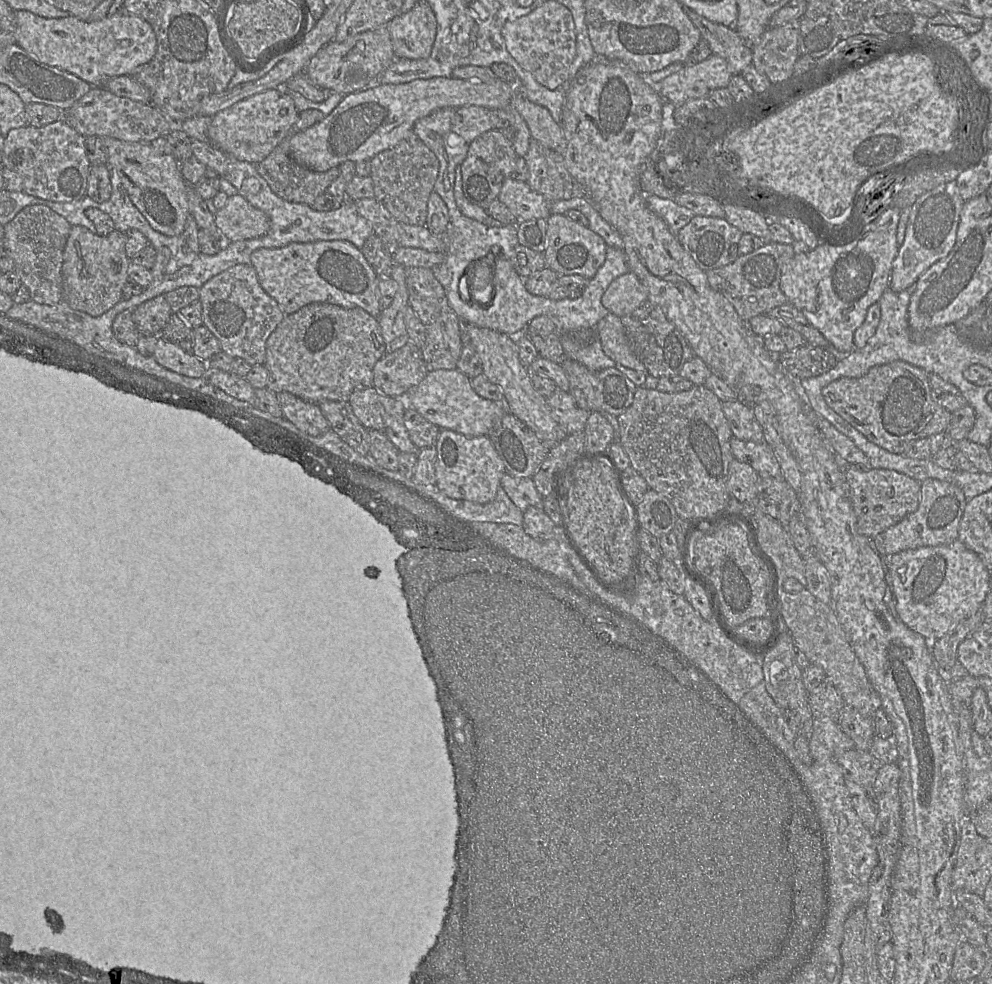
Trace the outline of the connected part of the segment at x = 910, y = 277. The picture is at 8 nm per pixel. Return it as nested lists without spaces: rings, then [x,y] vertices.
[[[955,180],[924,193],[911,206],[904,241],[893,261],[889,279],[889,288],[893,292],[912,289],[920,275],[951,252],[956,243],[960,213],[964,203]]]

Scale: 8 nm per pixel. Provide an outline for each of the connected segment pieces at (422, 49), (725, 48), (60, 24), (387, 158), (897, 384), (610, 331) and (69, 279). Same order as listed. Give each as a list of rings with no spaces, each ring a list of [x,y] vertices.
[[[417,2],[411,10],[394,17],[385,27],[397,59],[416,60],[430,56],[437,20],[427,2]]]
[[[686,7],[684,11],[699,30],[701,38],[708,43],[712,54],[724,58],[733,75],[741,74],[752,63],[752,50],[735,28],[712,22]]]
[[[26,10],[15,11],[16,44],[40,62],[67,71],[92,87],[117,76],[134,75],[156,52],[156,36],[144,19],[118,10],[109,18],[84,21],[75,16],[44,18]]]
[[[409,131],[395,146],[370,159],[369,176],[373,181],[374,197],[399,222],[408,225],[425,225],[428,199],[438,175],[439,161],[435,154]]]
[[[904,361],[875,366],[859,378],[842,377],[822,389],[827,405],[883,449],[905,455],[919,439],[947,432],[951,413],[931,396],[928,373]]]
[[[609,313],[598,322],[596,331],[601,341],[602,349],[609,358],[626,368],[647,373],[644,364],[631,349],[621,318]]]
[[[72,226],[63,252],[62,276],[63,299],[76,310],[99,316],[112,308],[122,299],[122,290],[128,281],[128,267],[131,260],[125,253],[125,233],[113,230],[107,236],[99,236],[90,232],[86,227]]]

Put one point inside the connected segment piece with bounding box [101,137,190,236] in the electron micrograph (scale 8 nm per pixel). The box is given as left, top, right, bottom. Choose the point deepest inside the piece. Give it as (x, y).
(153, 181)

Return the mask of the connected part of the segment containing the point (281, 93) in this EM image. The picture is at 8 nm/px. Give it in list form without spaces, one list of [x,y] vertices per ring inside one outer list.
[[[283,87],[249,96],[212,116],[208,127],[210,144],[227,156],[257,164],[291,132],[298,118],[292,97]]]

